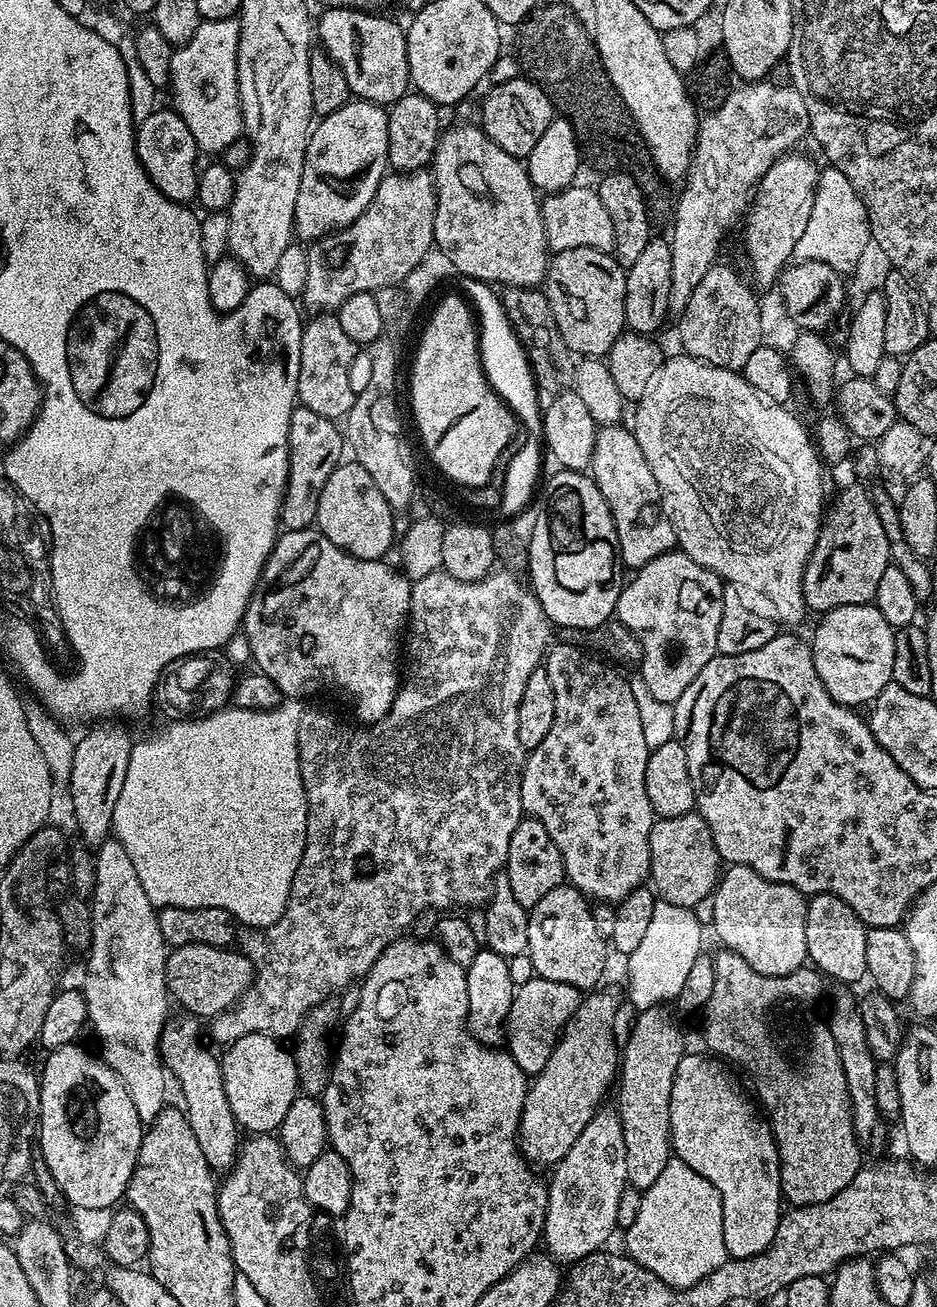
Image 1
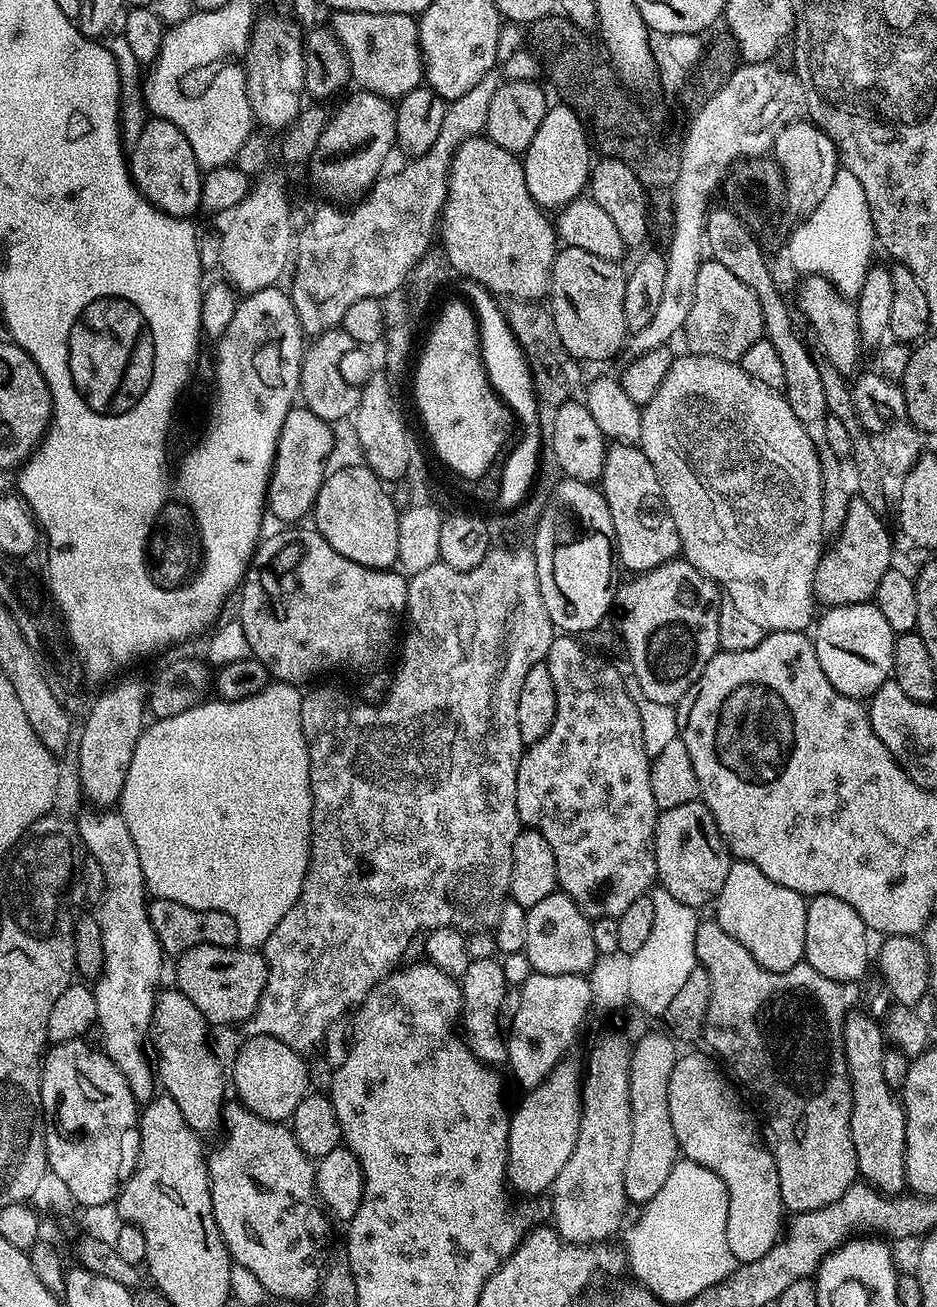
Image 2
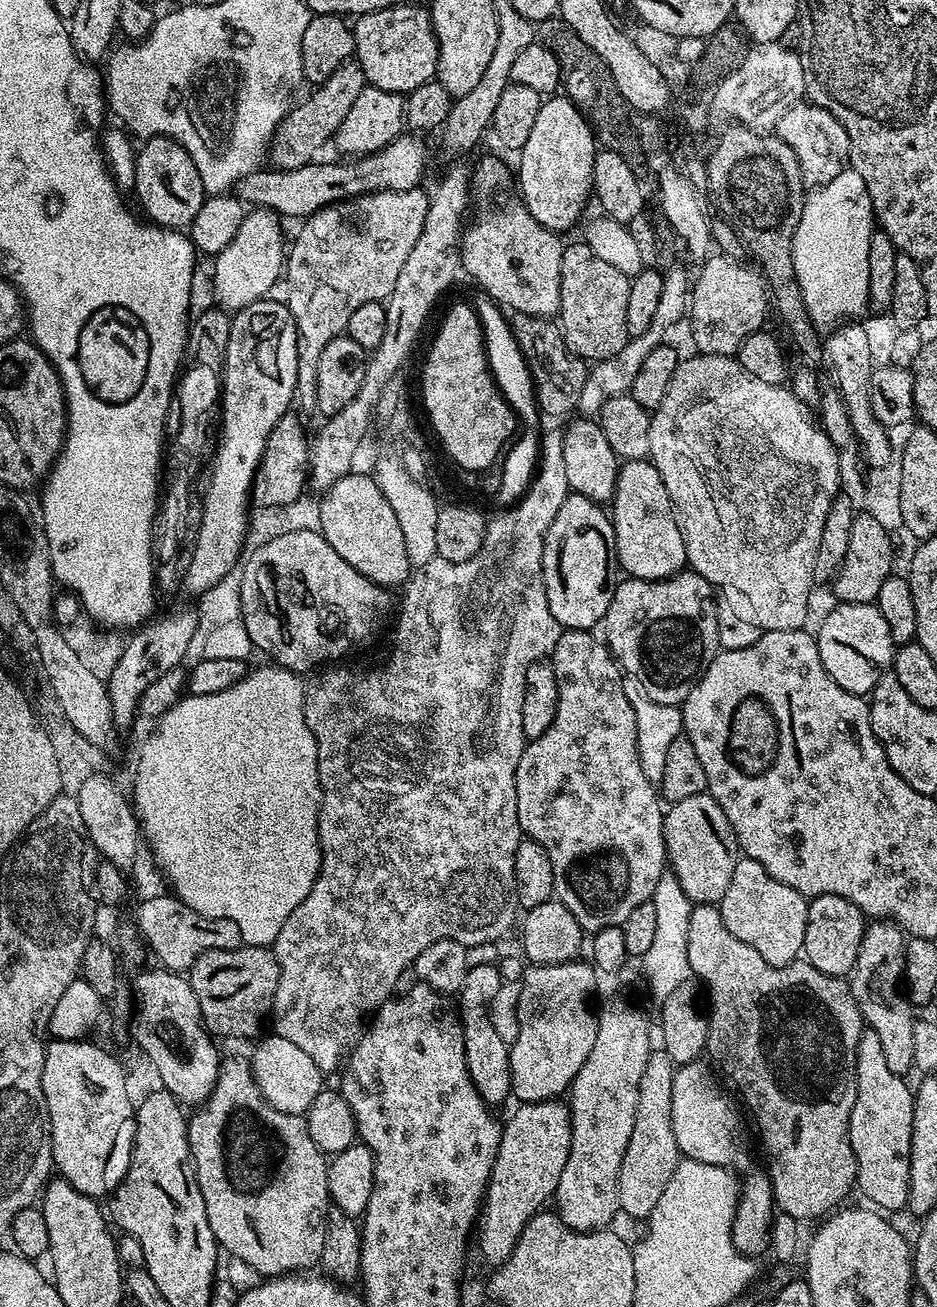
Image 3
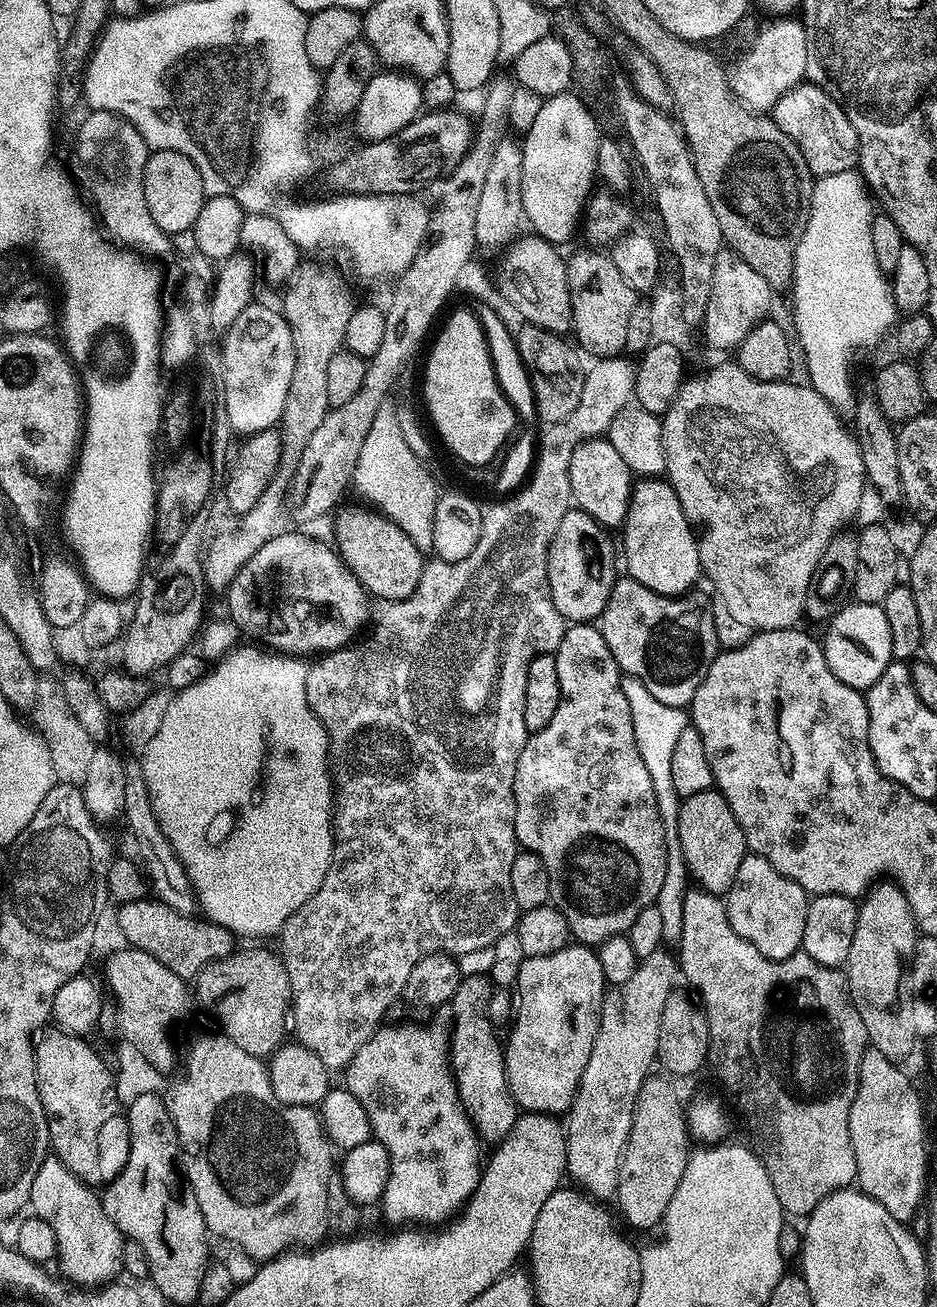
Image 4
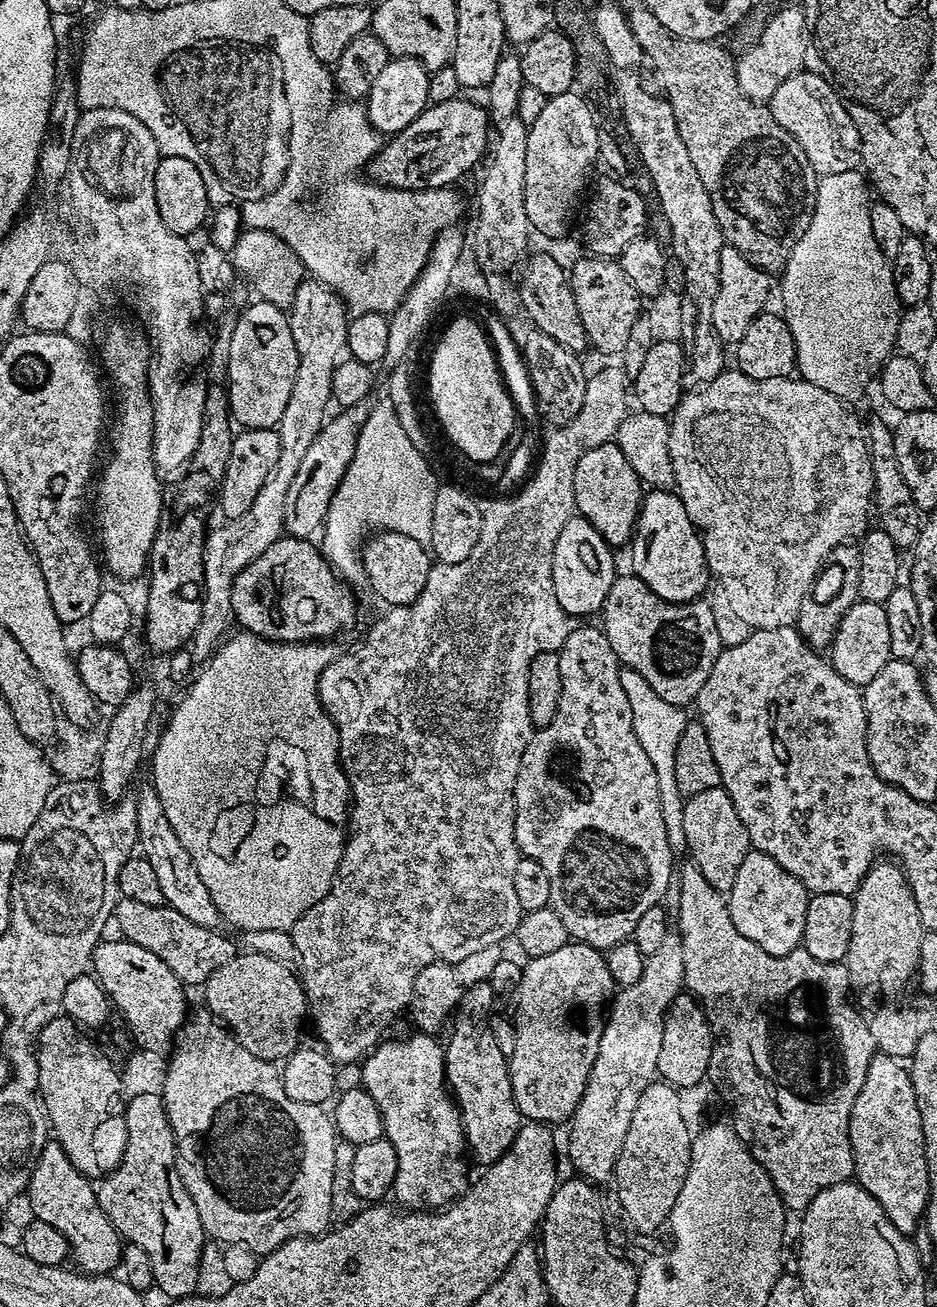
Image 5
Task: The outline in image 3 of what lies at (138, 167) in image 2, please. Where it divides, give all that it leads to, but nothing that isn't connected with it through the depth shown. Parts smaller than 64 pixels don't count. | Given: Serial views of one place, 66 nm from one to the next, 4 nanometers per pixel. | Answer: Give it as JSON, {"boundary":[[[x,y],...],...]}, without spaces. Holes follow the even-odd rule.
{"boundary":[[[149,136],[135,153],[134,193],[144,207],[143,215],[162,228],[188,230],[206,199],[204,183],[194,166],[194,158],[177,140],[168,136]]]}

